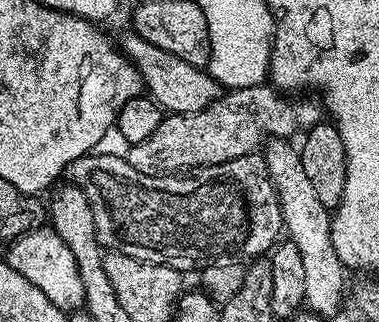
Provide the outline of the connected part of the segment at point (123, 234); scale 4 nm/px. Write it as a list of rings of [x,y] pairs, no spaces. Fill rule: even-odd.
[[[101,152],[72,161],[68,169],[68,180],[80,189],[90,203],[96,238],[103,249],[128,254],[143,264],[178,266],[181,260],[190,264],[193,260],[214,262],[219,258],[242,258],[238,256],[262,258],[279,243],[283,235],[280,202],[261,155],[232,158],[232,162],[221,164],[210,171],[197,171],[196,178],[192,178],[180,174],[140,174],[140,170],[132,170],[125,155],[109,156]]]

